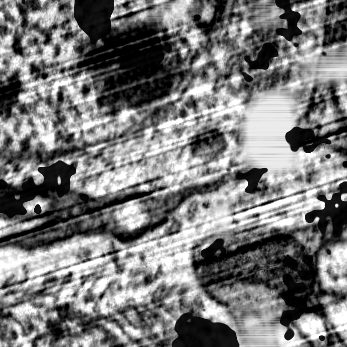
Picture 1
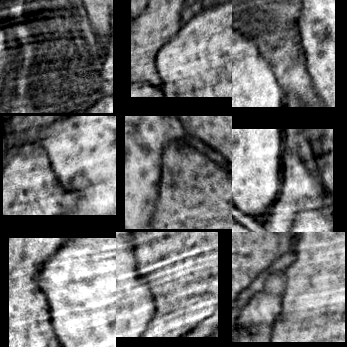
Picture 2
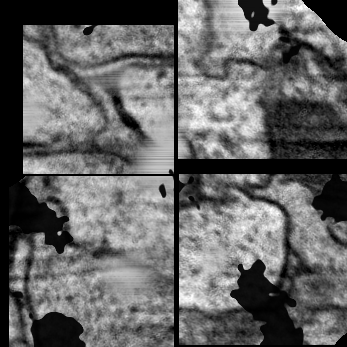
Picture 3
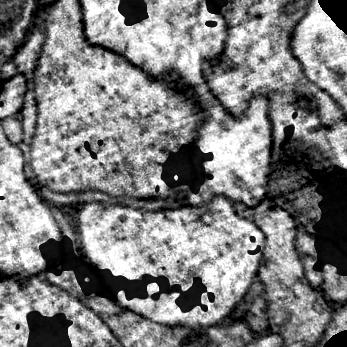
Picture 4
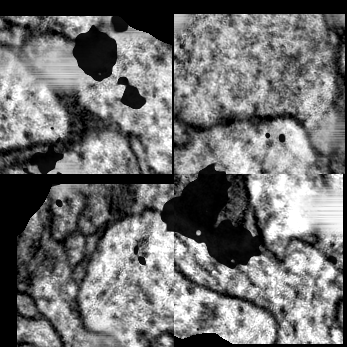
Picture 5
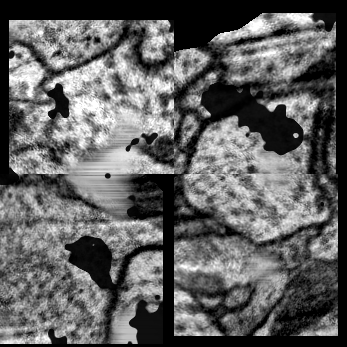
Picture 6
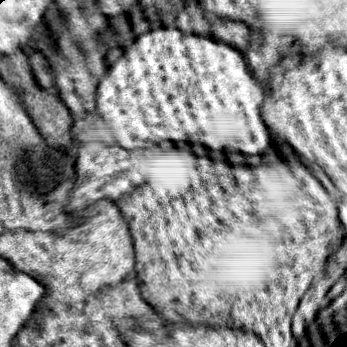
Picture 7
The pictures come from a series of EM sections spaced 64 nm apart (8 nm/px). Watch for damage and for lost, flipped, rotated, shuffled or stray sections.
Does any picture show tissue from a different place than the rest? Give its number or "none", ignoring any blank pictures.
1

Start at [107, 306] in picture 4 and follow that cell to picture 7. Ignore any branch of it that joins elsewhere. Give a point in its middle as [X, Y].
[237, 35]

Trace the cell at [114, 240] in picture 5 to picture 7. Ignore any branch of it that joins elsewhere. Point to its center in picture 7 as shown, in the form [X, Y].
[167, 87]

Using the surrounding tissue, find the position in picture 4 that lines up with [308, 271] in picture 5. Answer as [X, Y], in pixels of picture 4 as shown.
[236, 87]

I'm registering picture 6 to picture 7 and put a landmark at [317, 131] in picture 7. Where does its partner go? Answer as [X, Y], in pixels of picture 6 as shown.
[310, 30]

